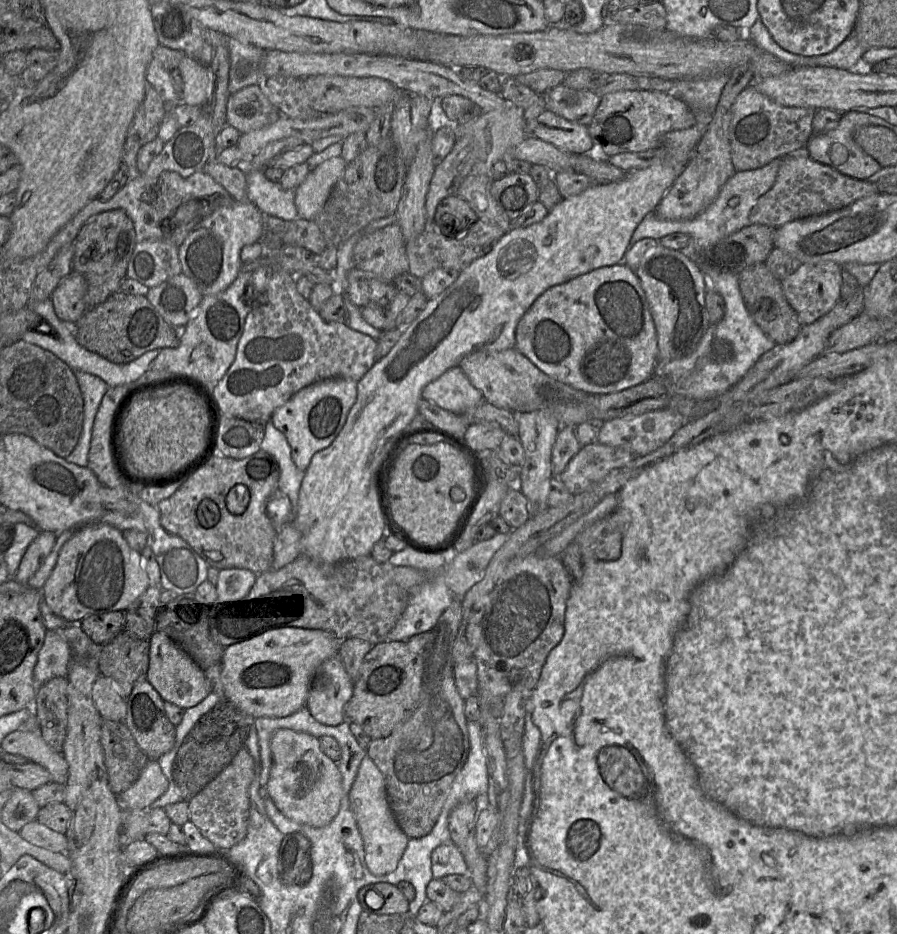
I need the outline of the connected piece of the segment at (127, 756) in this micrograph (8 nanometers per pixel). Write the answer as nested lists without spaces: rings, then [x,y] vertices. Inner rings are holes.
[[[103,719],[100,742],[109,785],[118,796],[138,780],[149,759],[123,722]]]

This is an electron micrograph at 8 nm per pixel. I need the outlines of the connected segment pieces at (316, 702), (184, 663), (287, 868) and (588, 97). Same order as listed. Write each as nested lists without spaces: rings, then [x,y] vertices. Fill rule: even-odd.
[[[337,654],[324,661],[315,672],[306,708],[317,722],[338,726],[346,721],[344,707],[352,694],[353,682]]]
[[[154,631],[149,639],[149,667],[146,677],[164,701],[186,710],[210,693],[210,682],[193,659],[165,633]]]
[[[301,833],[285,835],[278,851],[278,873],[284,884],[308,882],[307,871],[311,866],[311,842]]]
[[[563,83],[550,89],[545,95],[548,110],[586,127],[591,123],[601,97],[591,90],[576,90]]]

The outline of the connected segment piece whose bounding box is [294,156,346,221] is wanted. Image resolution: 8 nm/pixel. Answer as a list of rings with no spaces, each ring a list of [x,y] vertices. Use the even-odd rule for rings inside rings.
[[[342,156],[330,158],[312,169],[294,190],[294,204],[300,218],[313,221],[321,212],[346,168]]]

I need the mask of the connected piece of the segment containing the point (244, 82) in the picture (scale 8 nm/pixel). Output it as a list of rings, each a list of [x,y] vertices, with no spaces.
[[[232,37],[227,39],[227,46],[230,54],[228,81],[230,93],[235,93],[248,85],[260,84],[267,78],[258,70],[263,55],[262,49]]]

